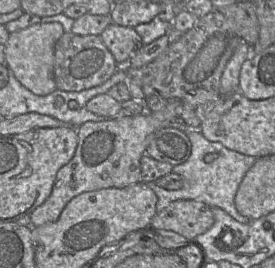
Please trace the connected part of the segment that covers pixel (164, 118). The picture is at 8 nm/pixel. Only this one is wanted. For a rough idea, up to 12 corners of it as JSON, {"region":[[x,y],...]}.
{"region":[[183,104],[87,121],[31,227],[52,223],[72,198],[141,182],[148,136]]}

